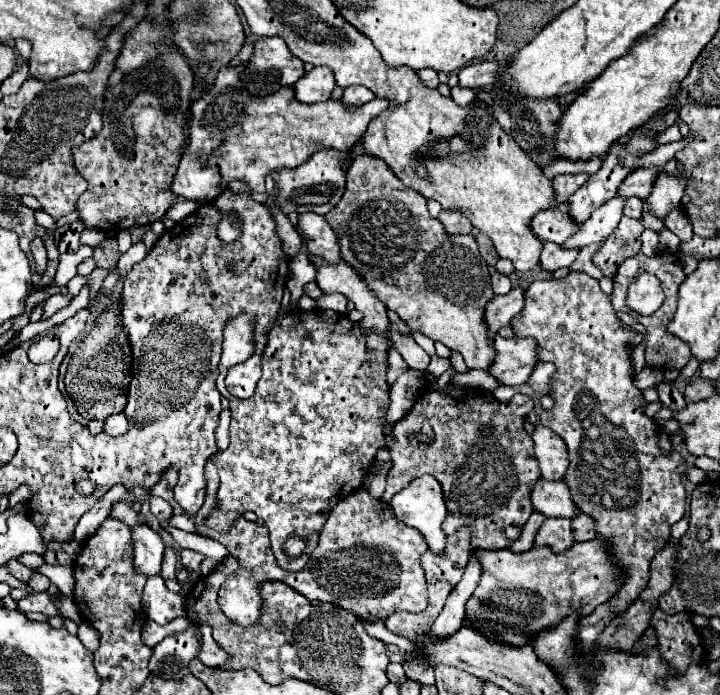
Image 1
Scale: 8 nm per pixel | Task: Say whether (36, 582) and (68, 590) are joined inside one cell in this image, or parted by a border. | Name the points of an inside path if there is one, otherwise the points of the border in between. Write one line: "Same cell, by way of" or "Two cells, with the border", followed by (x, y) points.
Two cells, with the border (37, 570), (38, 572), (45, 574), (50, 579), (52, 588)

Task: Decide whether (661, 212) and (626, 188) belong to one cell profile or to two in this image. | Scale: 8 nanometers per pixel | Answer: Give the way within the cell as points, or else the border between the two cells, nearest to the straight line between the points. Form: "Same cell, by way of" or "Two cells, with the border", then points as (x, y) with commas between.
Two cells, with the border (645, 200), (652, 193), (652, 190), (655, 189), (655, 183), (658, 181), (659, 175), (662, 173), (662, 171)

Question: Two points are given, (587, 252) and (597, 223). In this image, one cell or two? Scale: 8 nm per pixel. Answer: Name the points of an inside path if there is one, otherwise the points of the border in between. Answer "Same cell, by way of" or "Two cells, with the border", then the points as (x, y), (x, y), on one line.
Two cells, with the border (581, 249), (593, 244), (594, 242), (599, 242), (600, 240), (606, 239)

